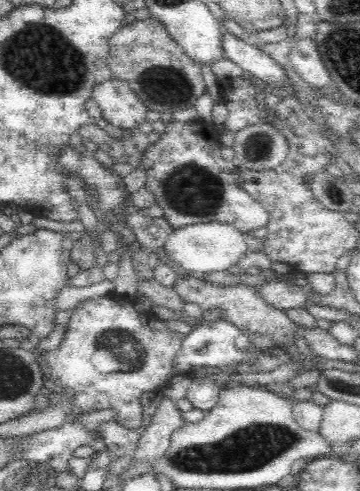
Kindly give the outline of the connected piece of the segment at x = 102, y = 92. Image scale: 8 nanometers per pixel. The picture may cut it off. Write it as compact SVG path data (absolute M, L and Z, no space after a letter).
M113 78L96 85L91 98L101 109L103 119L116 129L131 130L147 121L148 106L124 81Z

